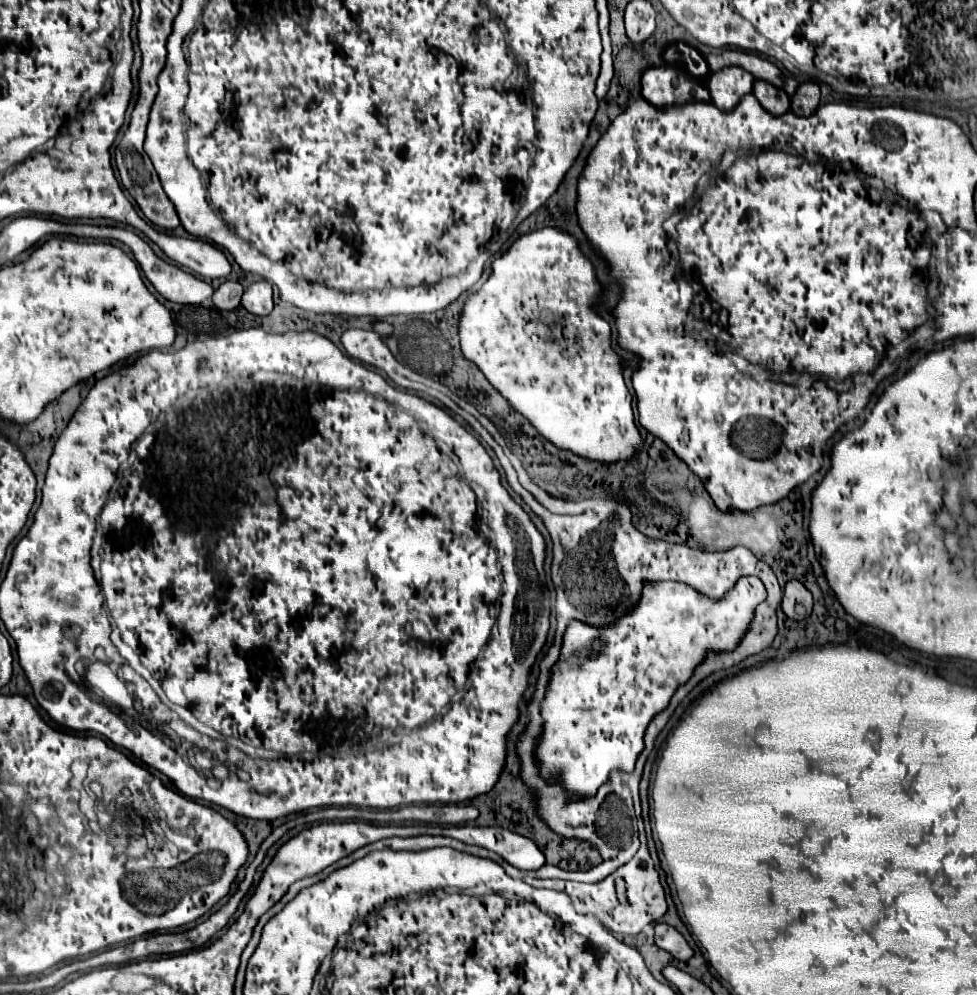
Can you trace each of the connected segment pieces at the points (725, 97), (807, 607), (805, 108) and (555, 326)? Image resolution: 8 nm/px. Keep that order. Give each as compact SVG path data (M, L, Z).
M725 67L719 71L713 71L707 79L707 89L711 93L711 101L721 109L729 111L733 109L739 99L753 89L755 77L745 71L743 67Z
M791 579L783 587L783 611L789 619L801 621L811 615L813 609L813 597L811 591L797 579Z
M801 83L795 91L795 95L791 97L791 111L795 115L811 115L819 105L819 85L817 83Z
M545 227L541 231L533 231L527 233L523 237L519 237L511 249L493 261L493 275L489 277L489 281L475 291L463 307L463 315L459 319L459 337L461 337L461 351L463 355L473 361L483 373L485 377L491 381L491 385L525 417L531 421L531 425L551 443L555 443L561 449L573 451L579 457L587 457L593 461L601 461L601 463L615 463L621 459L629 459L635 455L635 449L641 449L641 435L637 425L633 423L633 413L631 413L631 393L623 381L621 375L621 367L619 367L619 357L611 351L611 328L608 322L601 318L593 310L596 300L601 294L601 285L595 279L593 273L593 265L589 263L589 259L585 259L577 247L577 241L553 227Z

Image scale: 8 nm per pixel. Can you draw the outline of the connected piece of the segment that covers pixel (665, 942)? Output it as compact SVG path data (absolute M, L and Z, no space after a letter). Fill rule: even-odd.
M655 923L653 937L655 937L655 945L657 947L669 951L679 961L687 961L693 955L693 951L687 945L685 937L675 927L671 927L667 923Z

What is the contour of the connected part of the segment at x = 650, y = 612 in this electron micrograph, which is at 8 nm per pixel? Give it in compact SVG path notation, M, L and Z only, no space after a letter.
M743 577L719 601L699 597L689 585L683 583L647 583L641 601L619 621L607 629L595 629L579 621L571 621L561 657L553 667L549 691L541 705L545 729L537 747L537 761L541 777L549 783L561 781L575 797L595 795L607 781L613 769L633 771L637 755L643 751L643 733L659 711L663 711L679 685L683 685L693 669L705 659L705 651L731 651L741 641L749 627L753 609L765 601L767 589L759 577Z

